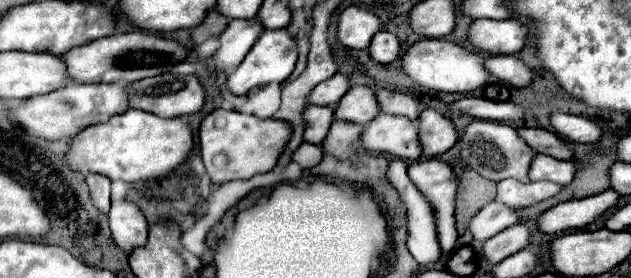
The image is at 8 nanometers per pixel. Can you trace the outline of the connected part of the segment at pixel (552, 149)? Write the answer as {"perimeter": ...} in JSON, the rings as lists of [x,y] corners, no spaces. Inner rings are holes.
{"perimeter":[[[520,128],[518,134],[540,154],[554,156],[558,160],[572,160],[574,152],[572,148],[554,132],[544,128]]]}

